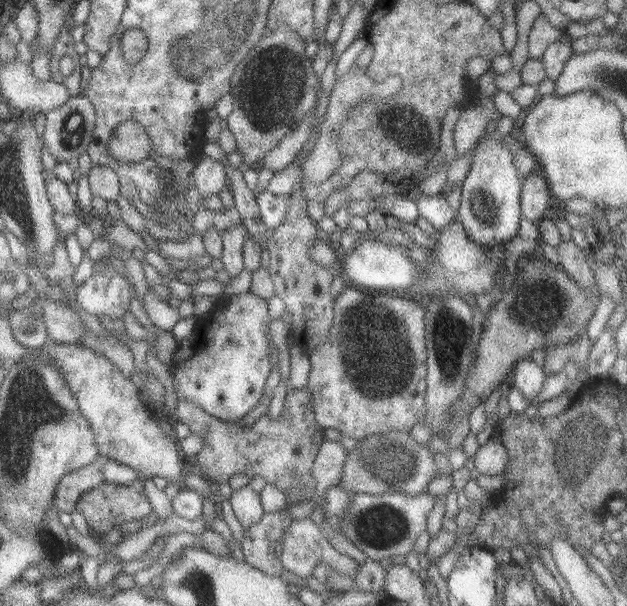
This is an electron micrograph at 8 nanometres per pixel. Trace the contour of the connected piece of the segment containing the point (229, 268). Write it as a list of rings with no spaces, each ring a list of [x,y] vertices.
[[[239,222],[231,226],[230,229],[225,229],[220,234],[222,251],[218,259],[221,260],[223,270],[225,270],[231,278],[241,272],[241,246],[243,246],[243,243],[245,243],[245,240],[248,238],[247,233],[243,223]]]

